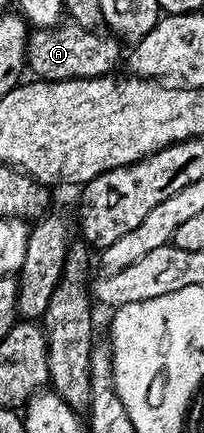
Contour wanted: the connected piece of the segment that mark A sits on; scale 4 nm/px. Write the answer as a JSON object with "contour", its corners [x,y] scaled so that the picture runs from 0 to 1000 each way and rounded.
{"contour":[[[304,48],[275,62],[211,62],[147,79],[142,99],[123,106],[123,141],[137,162],[167,164],[181,171],[167,176],[201,187],[284,192],[314,182],[490,182],[554,169],[588,136],[598,143],[593,106],[603,106],[598,92],[549,76],[412,62],[353,48]]]}

